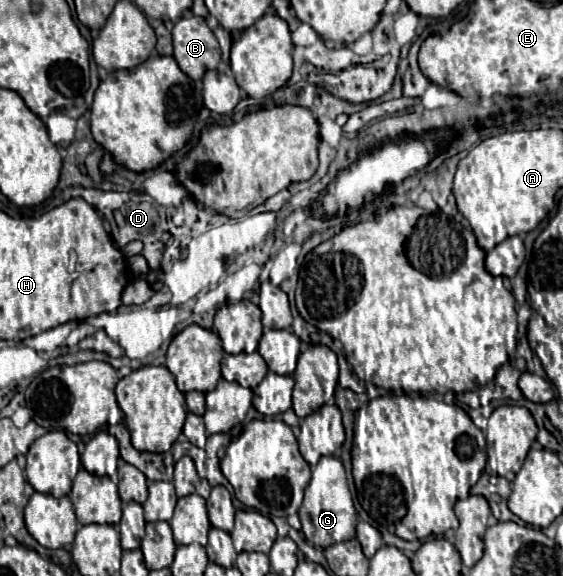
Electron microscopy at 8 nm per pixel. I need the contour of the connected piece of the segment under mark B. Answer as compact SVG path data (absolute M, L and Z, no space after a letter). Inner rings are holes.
M182 17L174 29L174 59L190 79L202 79L204 71L218 67L220 45L202 17Z

